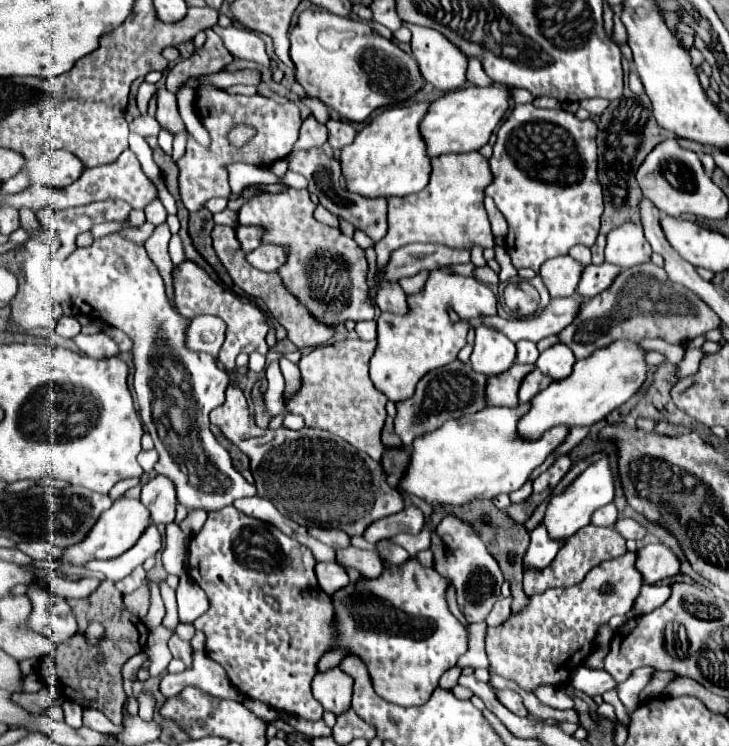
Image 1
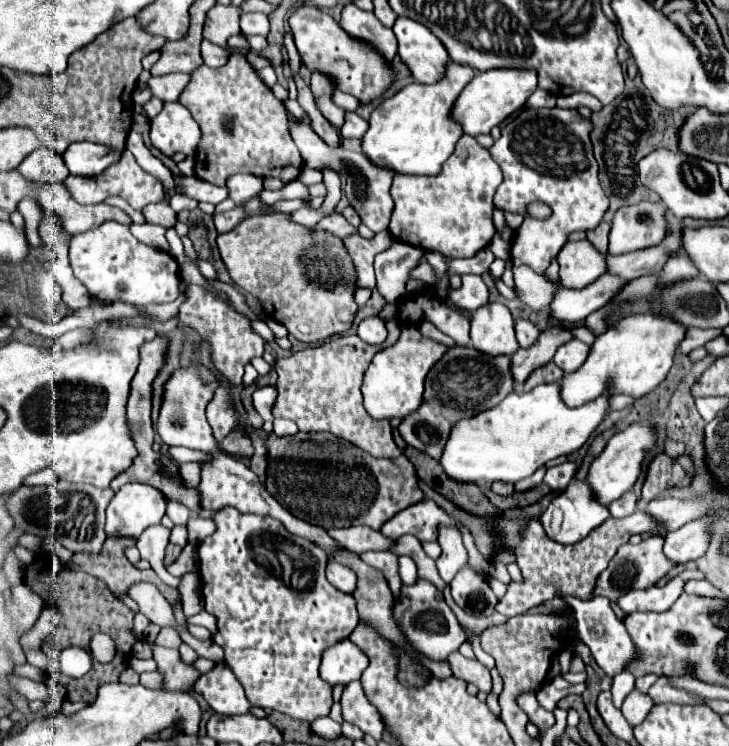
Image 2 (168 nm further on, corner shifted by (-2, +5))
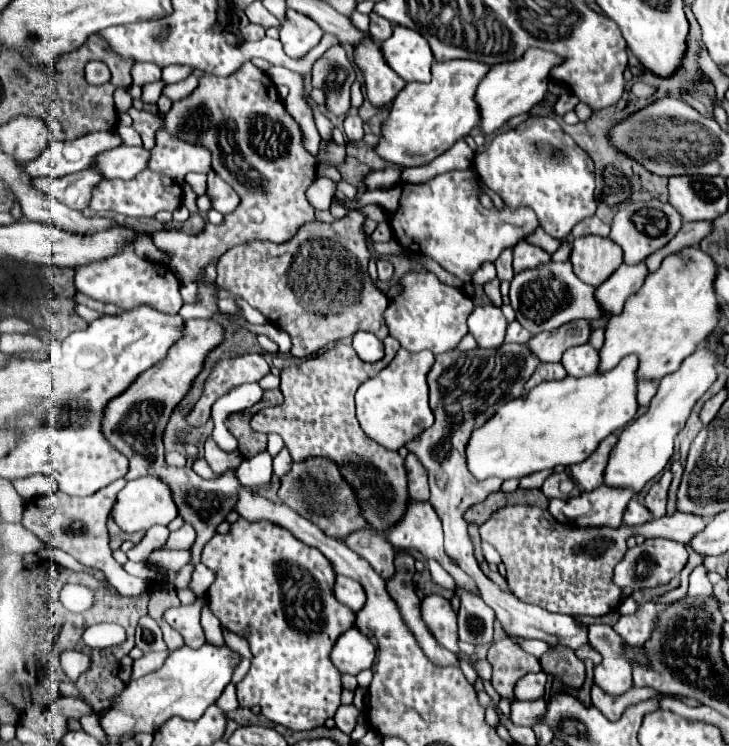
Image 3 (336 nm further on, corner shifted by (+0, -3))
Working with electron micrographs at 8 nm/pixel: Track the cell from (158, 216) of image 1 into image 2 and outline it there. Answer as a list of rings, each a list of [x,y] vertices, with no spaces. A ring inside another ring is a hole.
[[[131,224],[131,234],[141,240],[143,244],[149,244],[153,248],[159,248],[159,250],[167,250],[167,240],[165,240],[165,226],[159,226],[159,224]]]

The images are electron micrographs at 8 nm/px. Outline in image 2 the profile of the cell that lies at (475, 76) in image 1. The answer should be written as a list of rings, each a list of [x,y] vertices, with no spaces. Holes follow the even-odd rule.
[[[447,64],[447,76],[437,84],[409,84],[395,96],[385,98],[369,118],[369,128],[361,138],[363,154],[379,168],[387,168],[395,174],[411,176],[435,176],[443,162],[451,156],[461,130],[449,118],[449,110],[461,90],[473,80],[475,70],[471,66]]]

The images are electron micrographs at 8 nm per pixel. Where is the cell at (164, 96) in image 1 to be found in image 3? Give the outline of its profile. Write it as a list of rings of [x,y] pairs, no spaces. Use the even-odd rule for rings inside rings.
[[[159,130],[157,144],[151,150],[149,168],[183,184],[183,178],[189,172],[207,174],[211,170],[211,152],[199,144],[183,142],[177,136]]]

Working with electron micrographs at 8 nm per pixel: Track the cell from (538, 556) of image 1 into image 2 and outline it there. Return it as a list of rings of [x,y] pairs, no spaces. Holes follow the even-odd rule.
[[[573,480],[565,492],[551,500],[547,510],[539,516],[543,522],[547,538],[559,544],[575,544],[583,540],[595,526],[609,518],[607,506],[601,506],[593,500],[591,488],[585,480]],[[553,510],[563,512],[563,520],[559,528],[551,528]]]

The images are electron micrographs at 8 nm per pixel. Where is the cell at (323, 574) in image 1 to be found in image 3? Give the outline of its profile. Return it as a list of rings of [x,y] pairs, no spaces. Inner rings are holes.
[[[337,576],[337,582],[335,582],[335,596],[341,604],[349,606],[353,612],[361,610],[367,596],[365,596],[365,590],[359,582],[351,580],[351,578],[345,578],[345,576]]]

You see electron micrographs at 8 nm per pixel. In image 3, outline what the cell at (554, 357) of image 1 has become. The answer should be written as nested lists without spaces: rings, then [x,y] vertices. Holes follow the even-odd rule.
[[[591,344],[575,346],[563,354],[561,362],[569,376],[589,376],[599,368],[599,350],[595,350]]]

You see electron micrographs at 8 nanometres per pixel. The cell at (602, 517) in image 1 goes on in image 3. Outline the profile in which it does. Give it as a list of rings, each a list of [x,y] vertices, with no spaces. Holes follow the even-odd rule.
[[[635,498],[629,502],[629,506],[627,506],[627,510],[625,510],[625,514],[623,514],[623,522],[627,524],[627,526],[639,526],[639,524],[645,524],[645,522],[649,522],[653,516],[649,514],[649,510],[641,504],[641,502],[637,502]]]

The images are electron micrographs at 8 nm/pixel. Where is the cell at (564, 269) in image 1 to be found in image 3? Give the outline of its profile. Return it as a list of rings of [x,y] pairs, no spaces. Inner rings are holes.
[[[581,236],[573,242],[571,262],[573,272],[585,284],[599,286],[621,266],[621,246],[617,246],[617,242],[613,242],[609,236]]]

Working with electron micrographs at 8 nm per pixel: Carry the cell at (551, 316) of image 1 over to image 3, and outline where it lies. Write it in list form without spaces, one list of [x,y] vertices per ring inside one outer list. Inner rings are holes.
[[[645,262],[639,264],[621,264],[609,280],[605,280],[597,288],[597,302],[601,304],[603,310],[609,314],[619,314],[623,310],[623,304],[627,298],[637,292],[637,288],[645,282],[649,270]]]

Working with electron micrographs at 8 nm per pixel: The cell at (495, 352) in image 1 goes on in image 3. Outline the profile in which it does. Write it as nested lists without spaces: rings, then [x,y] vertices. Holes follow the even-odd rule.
[[[483,304],[477,306],[469,316],[469,332],[475,336],[481,348],[497,348],[505,338],[505,316],[499,306]]]

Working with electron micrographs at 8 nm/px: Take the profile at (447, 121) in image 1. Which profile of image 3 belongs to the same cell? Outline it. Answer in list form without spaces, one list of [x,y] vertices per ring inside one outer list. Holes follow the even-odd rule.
[[[527,50],[523,58],[517,58],[513,62],[497,64],[489,70],[485,80],[477,88],[477,104],[481,110],[479,126],[485,134],[493,134],[497,128],[501,128],[509,118],[529,112],[537,102],[543,100],[547,94],[549,84],[549,72],[553,66],[559,66],[563,62],[561,56],[547,52],[547,50]]]

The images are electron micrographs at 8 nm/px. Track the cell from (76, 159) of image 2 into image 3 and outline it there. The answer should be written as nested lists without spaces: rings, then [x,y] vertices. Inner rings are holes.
[[[119,146],[109,150],[107,154],[99,154],[99,158],[95,158],[93,166],[101,168],[101,174],[105,178],[121,178],[121,180],[131,180],[135,178],[141,170],[147,168],[149,164],[149,156],[151,152],[141,148],[133,148],[133,146]]]

